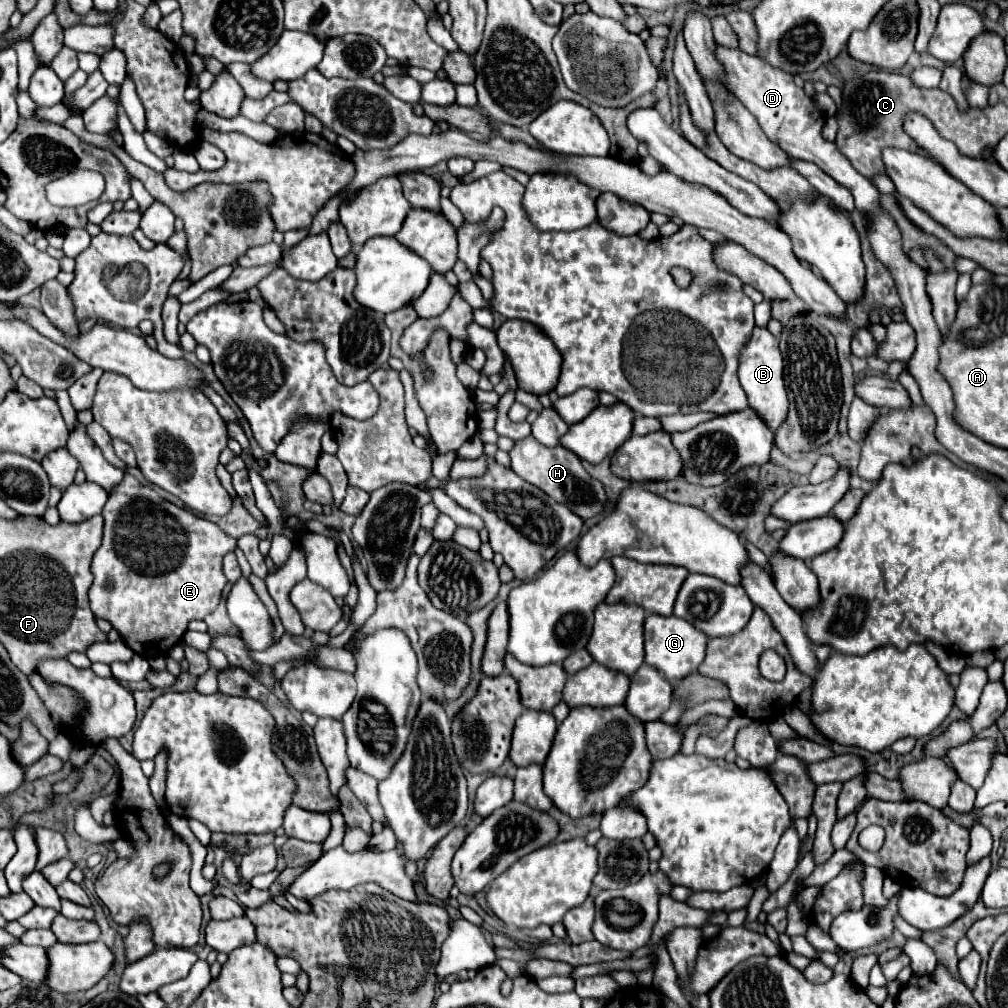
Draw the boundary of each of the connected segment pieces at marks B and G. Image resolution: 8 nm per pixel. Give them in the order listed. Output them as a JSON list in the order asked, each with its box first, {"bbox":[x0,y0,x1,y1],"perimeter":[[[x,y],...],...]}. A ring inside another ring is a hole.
[{"bbox":[738,327,788,433],"perimeter":[[[756,327],[752,333],[750,343],[744,347],[740,355],[740,369],[738,369],[740,383],[748,395],[748,405],[760,415],[766,427],[776,433],[788,417],[788,395],[784,387],[784,359],[778,349],[778,339],[768,331]]]},{"bbox":[644,615,708,683],"perimeter":[[[648,615],[644,621],[644,649],[646,649],[646,665],[658,669],[670,683],[684,679],[694,673],[698,665],[704,661],[708,637],[702,635],[692,623],[674,615]]]}]

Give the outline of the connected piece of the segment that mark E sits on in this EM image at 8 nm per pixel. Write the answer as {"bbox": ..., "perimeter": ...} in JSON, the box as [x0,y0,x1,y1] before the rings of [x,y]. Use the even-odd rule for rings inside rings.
{"bbox":[88,473,236,657],"perimeter":[[[128,473],[112,487],[102,509],[102,517],[104,537],[92,559],[94,583],[88,591],[92,613],[108,619],[134,653],[142,657],[166,655],[166,651],[182,639],[186,625],[192,619],[204,619],[216,609],[222,587],[226,585],[222,559],[226,553],[236,549],[236,541],[212,521],[198,517],[188,509],[176,507],[166,499],[160,503],[160,495],[156,491],[140,485],[138,479]]]}

